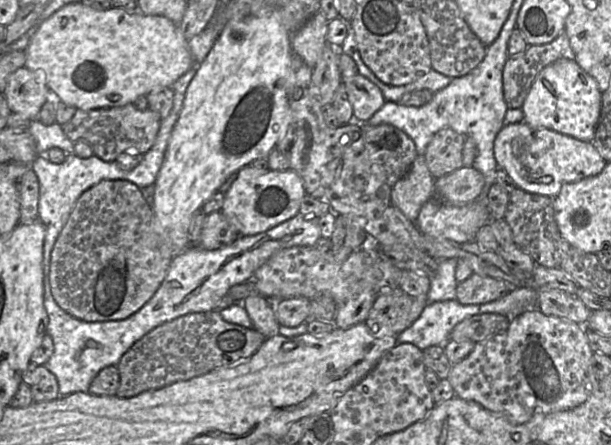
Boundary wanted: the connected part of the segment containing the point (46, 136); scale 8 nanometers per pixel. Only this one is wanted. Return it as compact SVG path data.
M38 119L31 120L28 131L35 140L39 155L44 155L54 147L64 150L67 154L74 154L74 142L65 135L63 128L57 122L47 126Z

